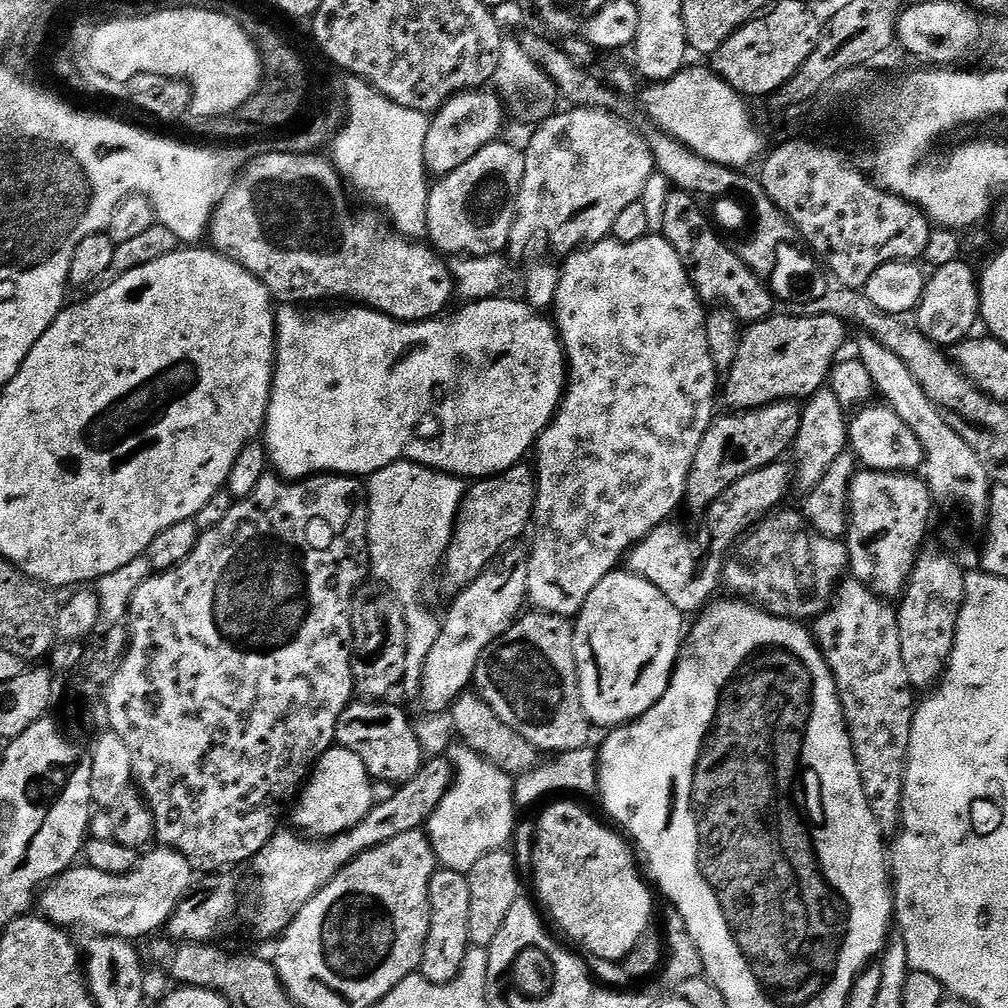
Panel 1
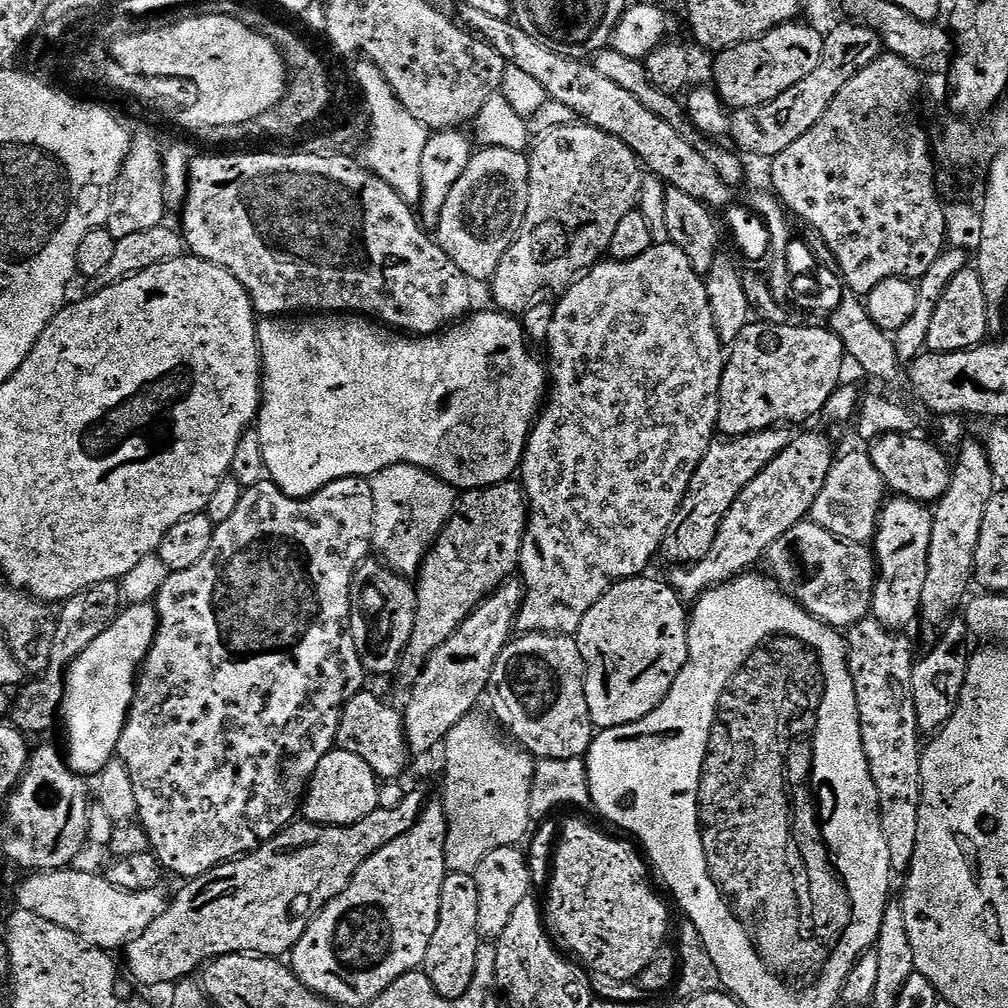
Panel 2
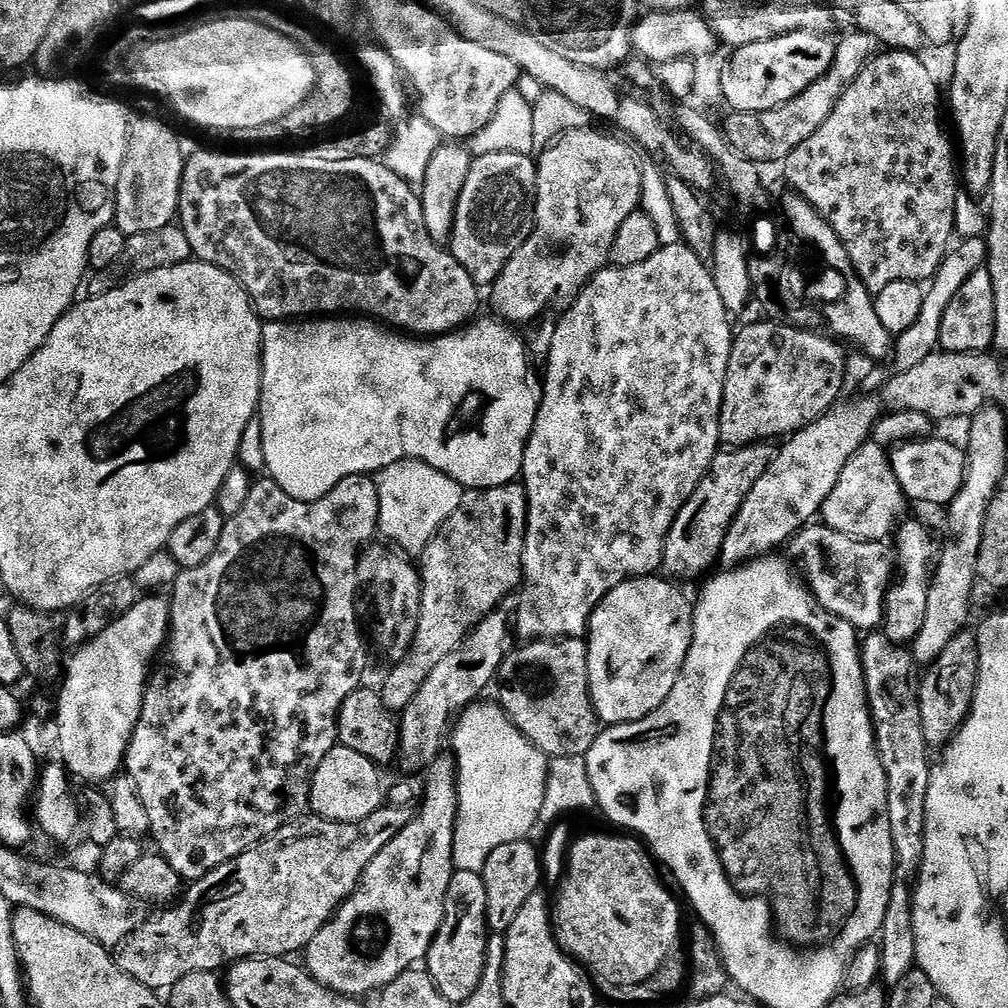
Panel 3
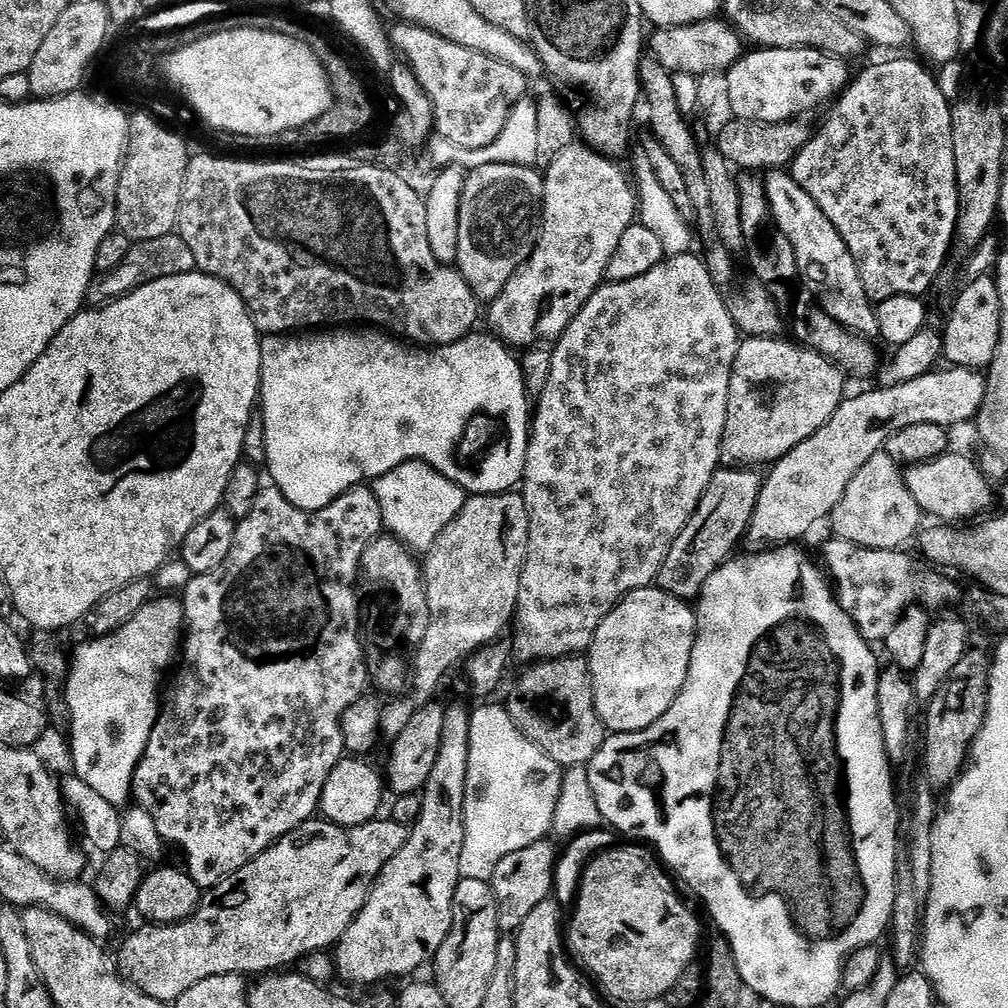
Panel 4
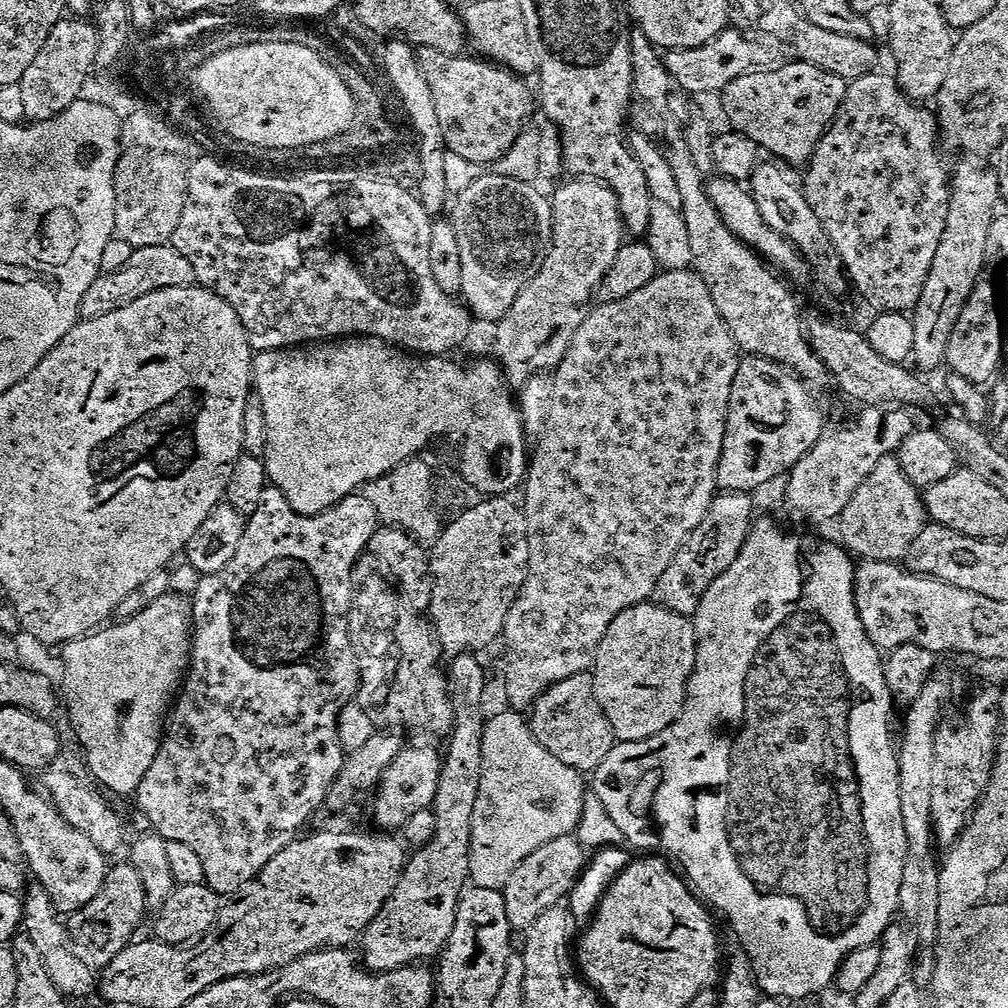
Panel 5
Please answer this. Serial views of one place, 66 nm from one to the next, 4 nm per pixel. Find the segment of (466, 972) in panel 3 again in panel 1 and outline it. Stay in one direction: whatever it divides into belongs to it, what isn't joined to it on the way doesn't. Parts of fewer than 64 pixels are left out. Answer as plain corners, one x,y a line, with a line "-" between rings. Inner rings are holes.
452,866
441,867
432,876
428,897
432,903
432,925
428,931
428,941
424,943
424,960
419,971
430,982
451,984
460,975
470,956
468,923
471,894
467,875

